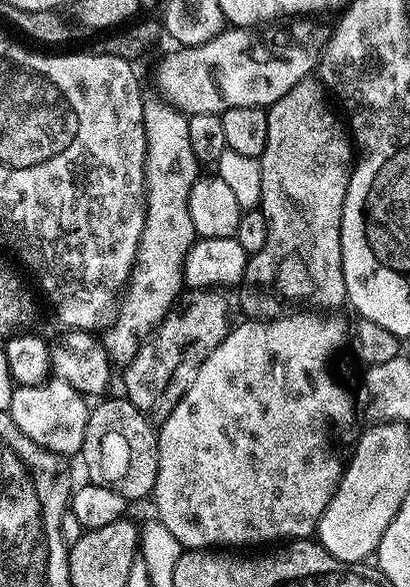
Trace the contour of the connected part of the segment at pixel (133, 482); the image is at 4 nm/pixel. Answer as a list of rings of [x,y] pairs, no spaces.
[[[126,397],[120,399],[105,398],[91,408],[86,421],[86,437],[80,446],[80,455],[84,467],[88,470],[87,482],[106,485],[114,493],[135,501],[145,495],[151,496],[158,473],[158,445],[156,444],[157,428],[148,422],[138,408]]]

